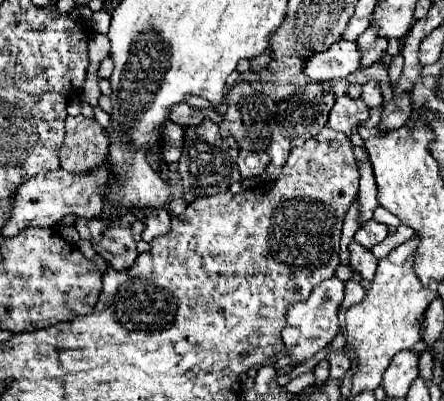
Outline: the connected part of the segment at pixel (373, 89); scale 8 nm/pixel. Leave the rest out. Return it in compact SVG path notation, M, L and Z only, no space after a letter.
M369 81L363 85L363 95L361 99L365 101L365 105L369 109L375 109L375 107L381 107L383 105L383 95L381 95L381 87L375 83L375 81Z

